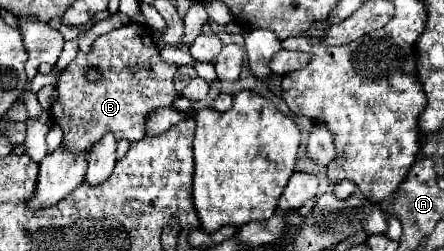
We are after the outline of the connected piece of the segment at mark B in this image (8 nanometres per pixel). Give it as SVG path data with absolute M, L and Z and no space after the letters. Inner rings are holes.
M126 24L96 38L92 50L88 54L78 52L56 84L58 98L52 104L50 114L54 124L64 132L62 146L72 154L88 154L108 132L112 132L116 140L126 138L136 142L144 138L150 112L164 106L172 108L178 98L172 82L176 68L176 64L168 64L160 58L148 26ZM90 70L100 72L96 82L88 82L86 74Z

